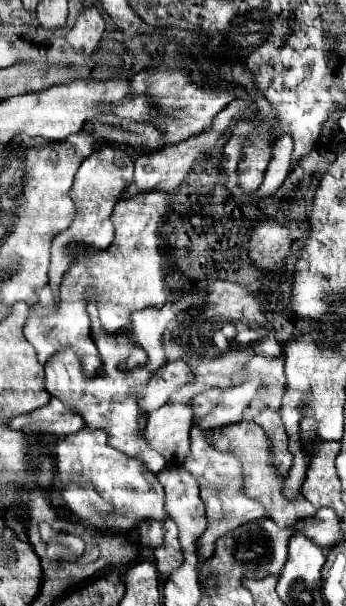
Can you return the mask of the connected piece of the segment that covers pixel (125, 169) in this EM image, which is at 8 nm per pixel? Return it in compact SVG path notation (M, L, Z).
M99 149L93 151L83 165L79 167L77 175L75 175L75 183L71 187L71 199L75 201L75 209L77 215L73 217L73 223L57 233L53 237L53 245L51 245L51 265L49 265L49 287L53 289L55 295L55 303L59 301L59 285L61 285L61 277L67 273L67 269L71 267L71 263L75 261L73 253L67 247L73 245L85 245L85 247L93 247L97 251L105 251L111 241L113 241L113 233L115 227L111 223L111 213L113 213L113 205L115 199L121 195L121 191L133 181L133 157L127 157L127 153L123 151L113 151L113 149Z

